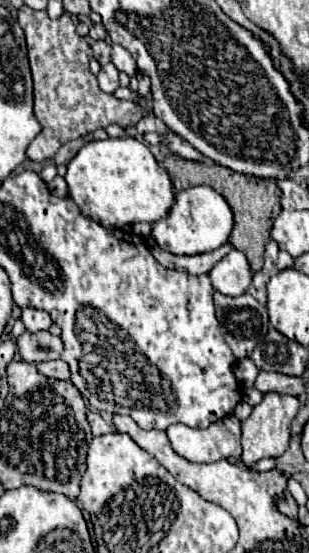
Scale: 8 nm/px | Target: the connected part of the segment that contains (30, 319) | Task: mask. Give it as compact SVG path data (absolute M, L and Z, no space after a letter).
M23 308L21 320L25 324L25 328L29 332L39 332L39 330L49 330L49 326L53 324L51 316L43 310L35 310L35 308Z

